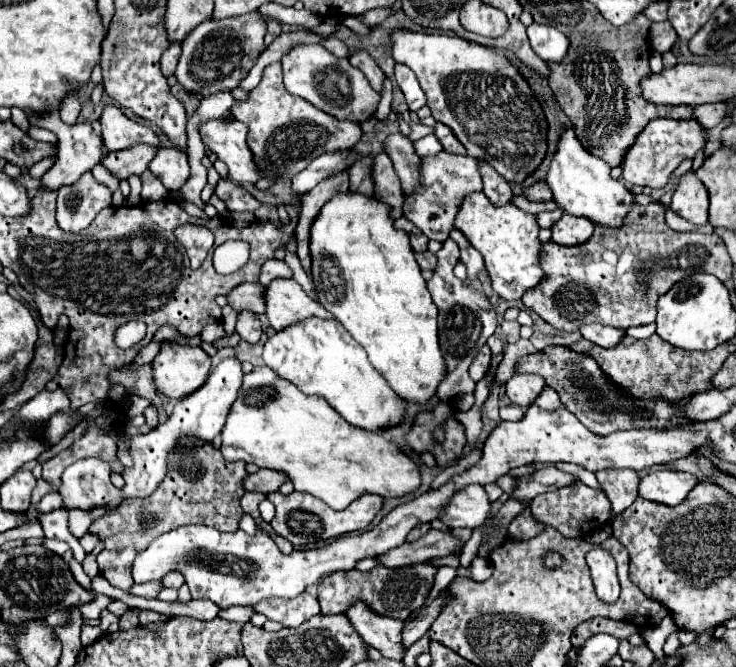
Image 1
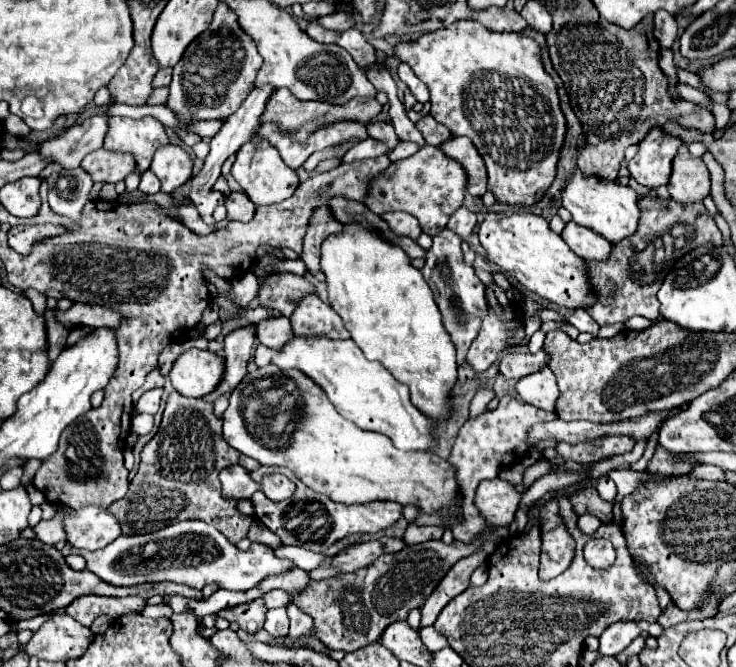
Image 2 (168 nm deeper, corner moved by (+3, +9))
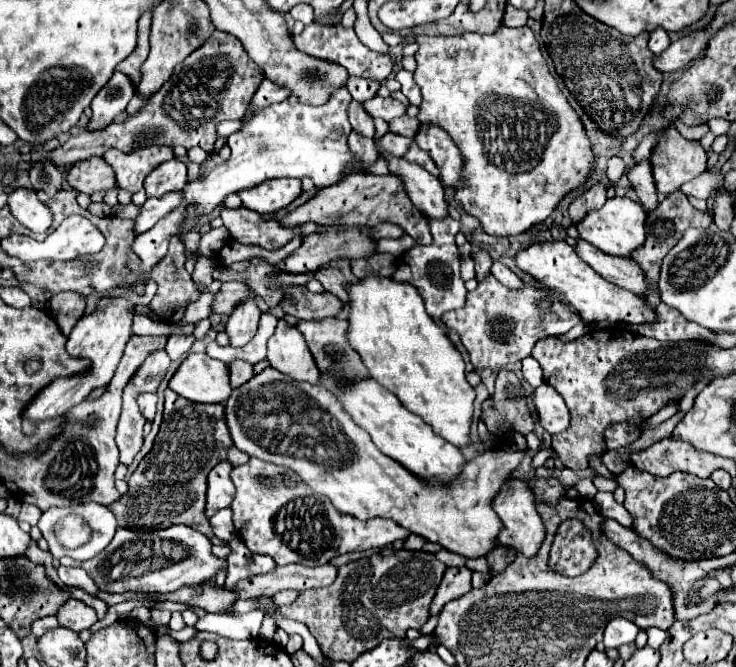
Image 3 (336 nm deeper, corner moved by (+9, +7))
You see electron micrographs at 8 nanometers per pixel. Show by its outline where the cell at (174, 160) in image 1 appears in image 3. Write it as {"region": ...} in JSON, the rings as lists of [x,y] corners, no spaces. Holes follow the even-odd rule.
{"region":[[[170,159],[160,163],[160,167],[154,167],[148,173],[148,179],[144,181],[144,189],[148,197],[162,197],[168,191],[182,189],[188,183],[186,179],[186,165],[180,159]]]}

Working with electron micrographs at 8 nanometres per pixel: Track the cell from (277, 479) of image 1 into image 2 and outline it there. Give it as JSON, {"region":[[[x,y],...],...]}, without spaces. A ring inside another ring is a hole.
{"region":[[[230,465],[222,469],[220,473],[220,483],[222,483],[222,497],[226,499],[250,499],[252,493],[258,491],[258,483],[252,481],[246,469],[240,465]]]}

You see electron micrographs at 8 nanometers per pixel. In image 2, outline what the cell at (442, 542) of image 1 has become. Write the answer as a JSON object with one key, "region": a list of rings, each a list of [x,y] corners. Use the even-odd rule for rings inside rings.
{"region":[[[382,537],[376,541],[360,543],[360,545],[354,545],[346,551],[334,555],[332,559],[320,561],[320,565],[316,569],[312,569],[308,573],[308,577],[310,577],[310,581],[322,581],[322,579],[336,577],[340,573],[350,573],[350,571],[370,565],[376,557],[380,557],[384,553],[398,553],[402,547],[404,547],[404,541],[392,539],[392,537]]]}

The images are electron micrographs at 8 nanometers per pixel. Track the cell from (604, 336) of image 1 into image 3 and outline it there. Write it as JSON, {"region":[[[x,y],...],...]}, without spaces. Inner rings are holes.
{"region":[[[490,275],[488,279],[478,283],[474,291],[468,293],[468,301],[462,309],[444,313],[442,323],[458,331],[474,369],[486,369],[522,361],[530,355],[538,339],[568,333],[574,325],[580,323],[580,317],[572,309],[566,309],[566,305],[556,297],[548,295],[544,289],[524,285],[520,291],[514,291],[504,287],[498,279],[494,279],[494,275]],[[538,299],[552,299],[550,311],[540,311],[534,305]]]}

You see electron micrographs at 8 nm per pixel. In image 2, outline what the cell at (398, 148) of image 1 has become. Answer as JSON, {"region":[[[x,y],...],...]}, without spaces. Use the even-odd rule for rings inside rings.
{"region":[[[370,121],[370,123],[366,123],[366,129],[368,129],[370,137],[374,137],[374,139],[386,143],[386,145],[390,145],[390,149],[394,149],[400,143],[398,137],[396,137],[396,133],[394,133],[394,127],[390,123]]]}

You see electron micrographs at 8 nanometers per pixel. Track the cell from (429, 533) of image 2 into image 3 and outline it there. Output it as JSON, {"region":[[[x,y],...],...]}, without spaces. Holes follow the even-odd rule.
{"region":[[[410,535],[404,543],[404,549],[414,549],[414,551],[430,551],[430,553],[436,553],[440,551],[440,545],[438,543],[428,543],[428,539],[420,539],[420,535]]]}

